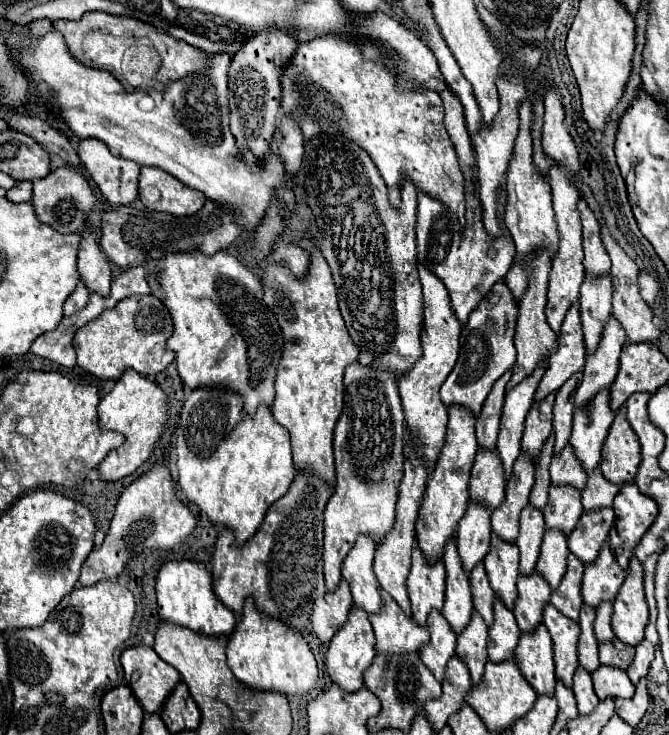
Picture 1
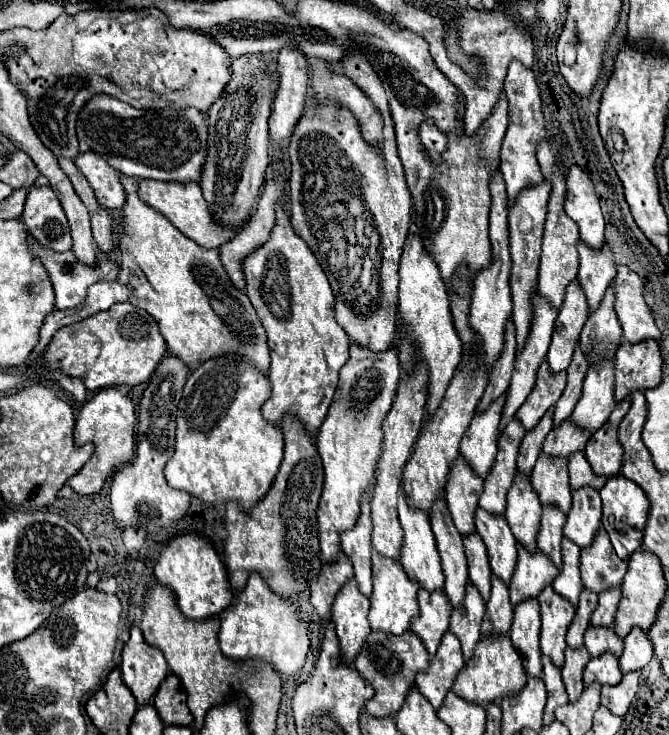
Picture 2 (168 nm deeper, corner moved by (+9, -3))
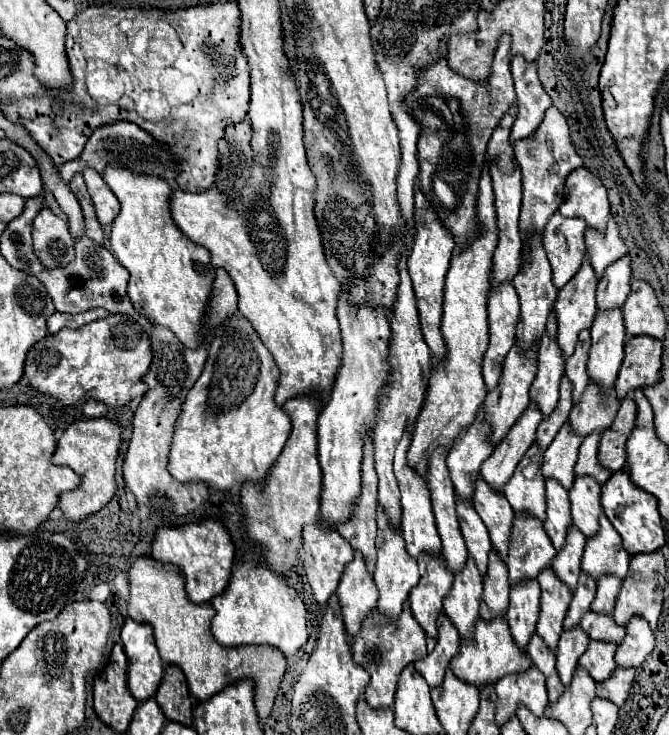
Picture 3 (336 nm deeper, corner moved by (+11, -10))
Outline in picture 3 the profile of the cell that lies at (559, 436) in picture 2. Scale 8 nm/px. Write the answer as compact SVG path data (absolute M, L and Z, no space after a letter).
M589 383L585 395L569 413L569 427L573 433L581 437L587 437L595 431L603 433L615 419L617 409L619 409L619 401L615 393L609 393L607 399L601 399L599 389L593 383Z

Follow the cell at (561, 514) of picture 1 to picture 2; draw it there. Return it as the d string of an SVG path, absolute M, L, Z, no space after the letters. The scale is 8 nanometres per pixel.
M541 452L537 464L531 472L533 488L537 490L541 504L557 504L565 514L571 506L571 488L567 474L567 460L553 458Z

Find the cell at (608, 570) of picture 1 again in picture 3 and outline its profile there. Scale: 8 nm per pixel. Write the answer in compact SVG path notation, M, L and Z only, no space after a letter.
M605 515L599 517L597 535L585 545L581 569L595 581L601 575L617 575L619 579L625 579L629 571L629 555L621 545L619 533L613 529Z

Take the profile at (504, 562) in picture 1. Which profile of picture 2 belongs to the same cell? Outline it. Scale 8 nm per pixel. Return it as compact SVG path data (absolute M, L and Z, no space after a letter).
M477 508L475 526L477 532L483 536L483 542L487 544L487 554L493 574L497 574L503 582L509 582L517 560L517 540L507 524L507 518Z

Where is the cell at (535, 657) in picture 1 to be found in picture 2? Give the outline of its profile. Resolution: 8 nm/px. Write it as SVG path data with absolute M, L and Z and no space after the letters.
M523 600L515 606L509 638L515 650L521 654L527 676L541 676L541 652L539 652L539 602Z

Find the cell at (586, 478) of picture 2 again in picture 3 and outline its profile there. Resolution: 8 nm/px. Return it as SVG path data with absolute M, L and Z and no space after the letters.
M593 433L583 439L579 447L579 457L575 463L575 477L589 475L597 479L599 485L603 485L609 479L609 471L597 463L597 445L599 445L599 433Z

